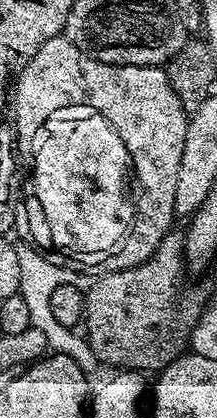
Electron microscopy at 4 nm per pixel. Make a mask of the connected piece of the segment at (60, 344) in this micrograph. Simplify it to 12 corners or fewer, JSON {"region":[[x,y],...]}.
{"region":[[31,245],[17,246],[19,294],[48,348],[89,377],[101,367],[93,349],[49,309],[53,289],[80,282],[78,270]]}

